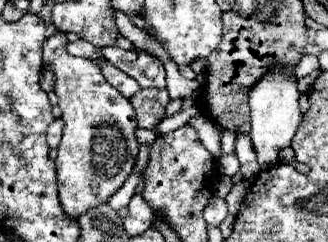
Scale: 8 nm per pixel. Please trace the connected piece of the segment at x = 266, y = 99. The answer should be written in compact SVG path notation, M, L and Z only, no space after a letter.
M274 70L266 74L258 84L252 86L250 90L250 116L252 116L252 146L258 158L260 168L270 168L278 162L278 152L286 146L290 146L292 136L302 120L302 112L298 108L298 88L296 88L296 78L292 78L290 72L286 70Z

